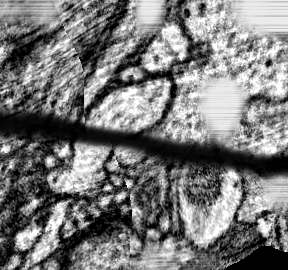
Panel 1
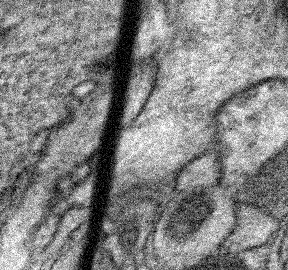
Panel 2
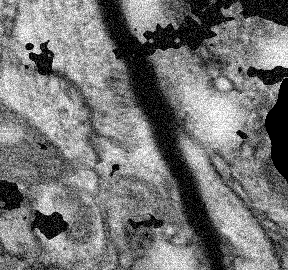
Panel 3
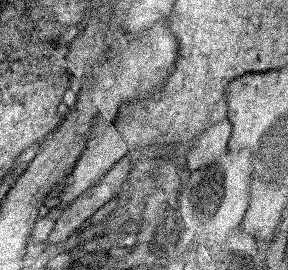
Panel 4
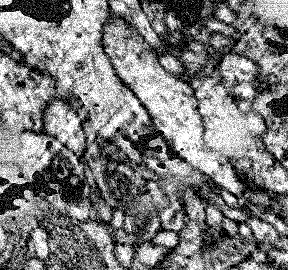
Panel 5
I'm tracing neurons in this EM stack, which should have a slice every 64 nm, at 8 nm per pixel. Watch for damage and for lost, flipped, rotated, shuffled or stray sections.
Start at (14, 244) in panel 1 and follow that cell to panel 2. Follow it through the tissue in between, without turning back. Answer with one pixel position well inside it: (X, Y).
(43, 235)

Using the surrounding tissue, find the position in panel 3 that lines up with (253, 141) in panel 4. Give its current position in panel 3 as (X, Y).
(67, 153)

